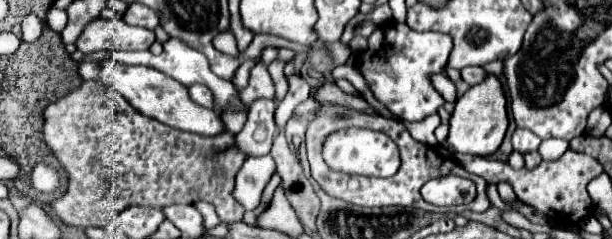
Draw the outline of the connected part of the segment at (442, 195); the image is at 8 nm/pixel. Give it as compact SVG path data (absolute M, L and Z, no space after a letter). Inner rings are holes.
M449 175L427 181L427 185L421 189L421 195L427 203L433 203L437 207L467 205L475 199L475 183L471 179Z

